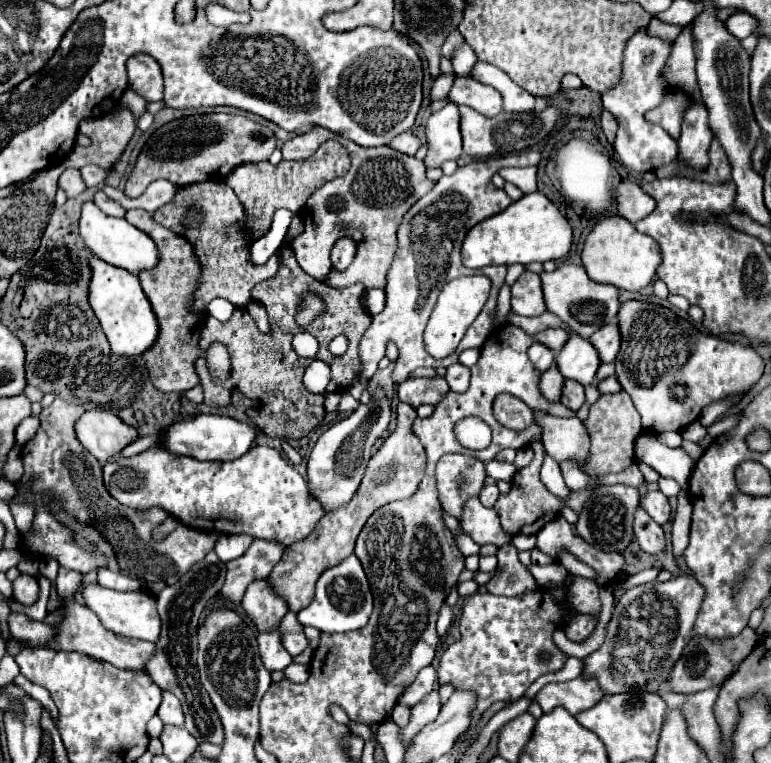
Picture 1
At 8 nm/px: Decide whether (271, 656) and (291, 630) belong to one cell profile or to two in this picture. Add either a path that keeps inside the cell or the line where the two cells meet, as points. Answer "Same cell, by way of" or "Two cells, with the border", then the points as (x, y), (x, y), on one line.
Two cells, with the border (279, 623), (282, 644), (284, 645), (284, 648), (291, 654), (291, 657), (293, 657)

